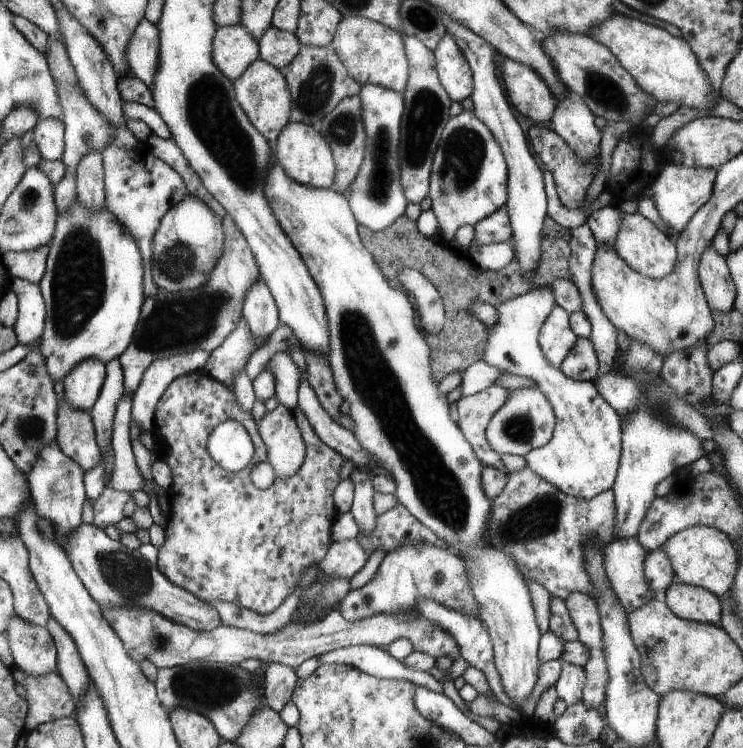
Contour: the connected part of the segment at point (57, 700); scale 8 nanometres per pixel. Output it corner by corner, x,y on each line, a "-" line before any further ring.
11,666
15,682
25,688
25,702
29,704
29,712
25,718
25,732
33,732
37,726
69,718
75,714
75,702
67,692
63,678
57,672
49,672
43,676
33,676
23,672
19,666

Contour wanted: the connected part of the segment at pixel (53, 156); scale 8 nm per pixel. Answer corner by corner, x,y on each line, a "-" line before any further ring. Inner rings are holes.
43,120
43,122
37,122
29,130
29,136
31,136
31,142
35,144
41,160
45,160
45,162
61,160
65,124
61,124
57,120

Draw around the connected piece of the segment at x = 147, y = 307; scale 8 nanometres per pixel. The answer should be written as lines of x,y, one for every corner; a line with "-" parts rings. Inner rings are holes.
227,214
225,218
221,218
221,222
225,236
221,256
217,256
217,264
213,266
201,288
183,292
159,290
155,296
145,298
141,306
141,320
135,328
133,340
129,348
119,356
123,368
121,398
129,398
139,388
145,370
155,360
165,360
179,354
191,354
195,350
205,350
211,354
225,342
225,338
241,322
245,296
253,288
253,284
261,280
261,274
257,268
257,260
253,260
253,252
249,250
249,244
245,236
241,236
237,224
233,224
233,220

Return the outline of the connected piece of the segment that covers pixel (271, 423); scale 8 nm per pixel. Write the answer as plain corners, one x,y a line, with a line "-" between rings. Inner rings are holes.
277,404
259,420
257,428
267,446
265,462
271,464
277,478
291,478
307,454
307,446
293,412
287,406

